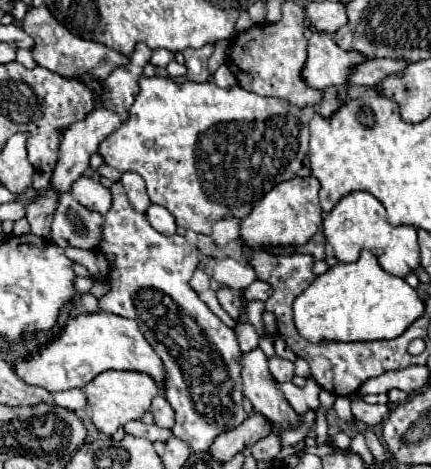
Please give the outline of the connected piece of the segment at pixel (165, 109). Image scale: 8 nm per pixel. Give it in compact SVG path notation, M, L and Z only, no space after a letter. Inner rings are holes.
M142 76L140 92L128 110L128 120L124 120L124 124L120 124L112 136L106 136L106 140L100 142L96 154L104 158L104 164L114 166L120 172L138 172L146 182L150 202L168 208L180 228L210 234L214 220L228 214L238 218L248 216L254 204L266 192L270 192L276 184L294 178L308 152L308 122L312 114L318 112L322 116L330 116L338 106L338 88L326 88L322 102L314 108L296 110L296 106L286 100L262 98L254 92L242 90L240 86L224 90L214 82L176 84L162 76Z

